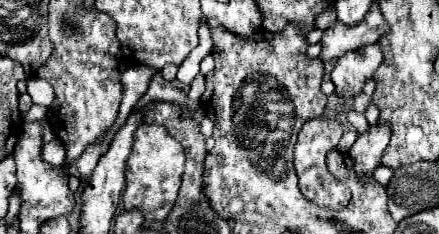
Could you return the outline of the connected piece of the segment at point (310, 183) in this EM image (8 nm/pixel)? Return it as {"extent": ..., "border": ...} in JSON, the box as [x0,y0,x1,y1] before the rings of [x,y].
{"extent":[295,116,351,210],"border":[[[319,116],[319,118],[307,120],[303,124],[303,128],[297,136],[297,142],[295,142],[295,170],[297,170],[299,186],[301,186],[303,194],[307,194],[307,198],[311,202],[315,202],[317,206],[327,206],[327,208],[333,208],[333,210],[345,208],[349,198],[351,198],[351,192],[349,192],[347,184],[337,180],[335,176],[331,176],[327,172],[327,164],[325,164],[327,152],[337,146],[341,136],[343,136],[343,128],[341,128],[339,120]]]}

